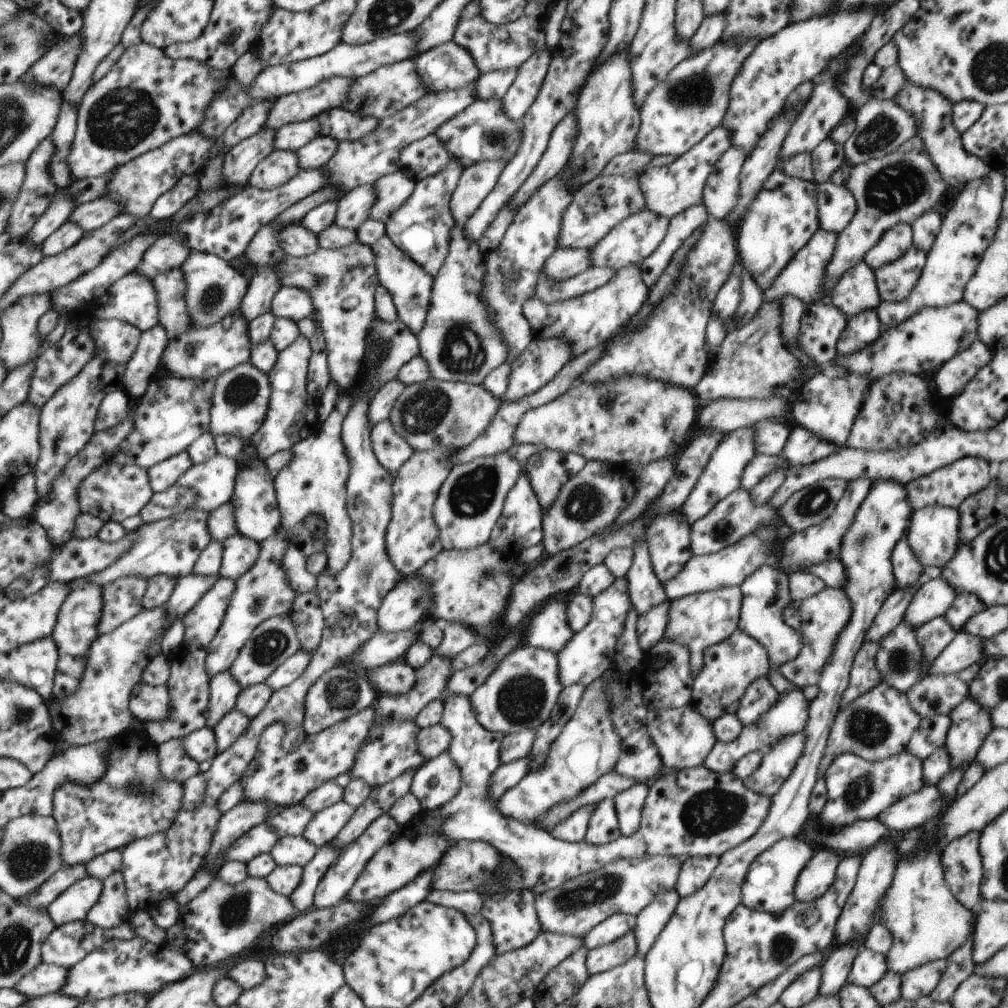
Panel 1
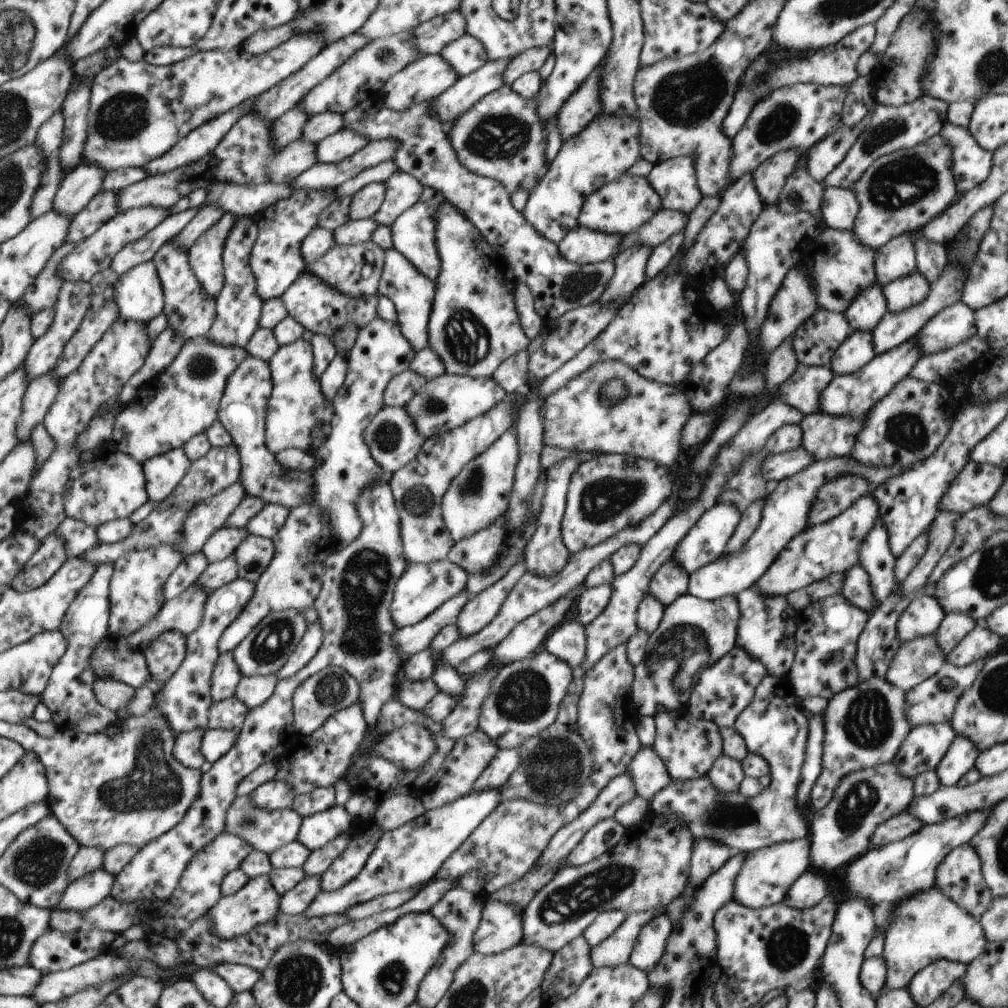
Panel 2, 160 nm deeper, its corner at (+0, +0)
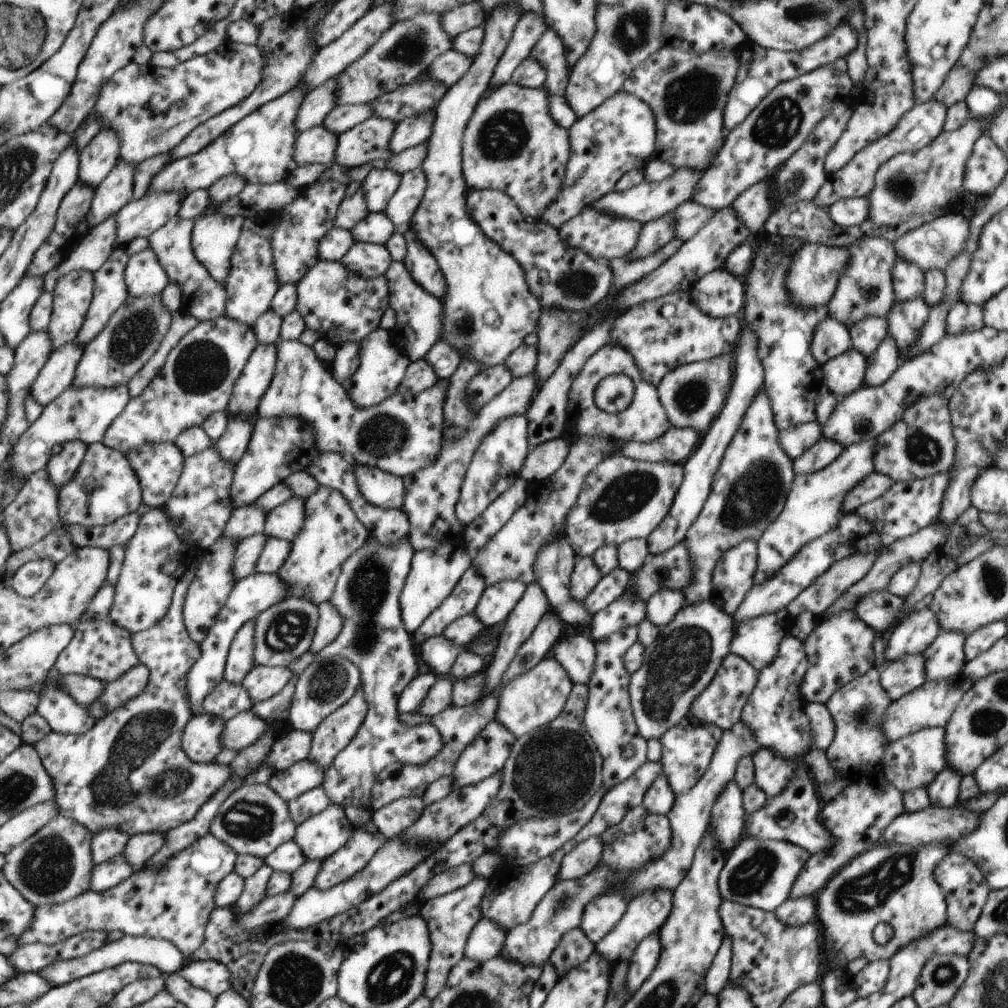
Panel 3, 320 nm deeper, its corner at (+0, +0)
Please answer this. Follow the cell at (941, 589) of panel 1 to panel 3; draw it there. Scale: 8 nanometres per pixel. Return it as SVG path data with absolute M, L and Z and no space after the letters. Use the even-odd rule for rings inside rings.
M929 607L918 608L908 614L888 639L884 660L895 663L906 655L923 653L942 632L938 619Z

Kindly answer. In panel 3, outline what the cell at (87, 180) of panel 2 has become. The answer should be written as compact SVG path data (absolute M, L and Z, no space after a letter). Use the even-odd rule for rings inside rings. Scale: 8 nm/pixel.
M114 129L102 130L79 154L79 178L93 189L108 176L120 159L121 140Z

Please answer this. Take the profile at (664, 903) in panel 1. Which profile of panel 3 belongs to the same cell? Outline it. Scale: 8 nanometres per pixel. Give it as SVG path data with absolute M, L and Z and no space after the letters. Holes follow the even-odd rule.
M659 933L649 934L636 947L634 954L630 957L629 969L624 982L630 994L636 992L652 974L659 959L660 949Z

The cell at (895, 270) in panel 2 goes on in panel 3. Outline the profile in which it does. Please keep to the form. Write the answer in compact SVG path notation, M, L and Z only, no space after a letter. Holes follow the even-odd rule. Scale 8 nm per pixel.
M897 258L892 269L892 280L896 302L923 296L925 274L915 264Z

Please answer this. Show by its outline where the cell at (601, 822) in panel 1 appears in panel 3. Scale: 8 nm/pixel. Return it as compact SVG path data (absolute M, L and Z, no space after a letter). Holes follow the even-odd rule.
M590 837L579 842L560 863L558 880L578 880L592 872L600 862L603 843L600 837Z

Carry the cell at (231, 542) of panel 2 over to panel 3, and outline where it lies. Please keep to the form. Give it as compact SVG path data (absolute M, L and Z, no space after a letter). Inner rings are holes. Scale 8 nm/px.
M258 503L240 505L234 509L228 524L220 537L226 535L231 539L244 540L265 530L266 512Z

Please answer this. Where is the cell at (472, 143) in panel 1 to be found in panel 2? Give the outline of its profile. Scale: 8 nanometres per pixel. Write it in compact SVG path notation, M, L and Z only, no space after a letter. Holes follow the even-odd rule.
M502 85L498 90L484 95L452 122L452 126L447 126L446 130L460 164L474 175L488 177L503 184L510 195L516 191L526 191L530 194L548 172L550 164L545 151L547 131L541 124L537 100L535 97L525 99L511 85Z

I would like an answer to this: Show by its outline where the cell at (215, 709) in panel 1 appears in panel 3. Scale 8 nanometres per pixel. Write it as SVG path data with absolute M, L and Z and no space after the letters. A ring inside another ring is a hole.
M255 619L247 620L232 639L227 663L225 664L224 680L241 683L246 674L255 667Z

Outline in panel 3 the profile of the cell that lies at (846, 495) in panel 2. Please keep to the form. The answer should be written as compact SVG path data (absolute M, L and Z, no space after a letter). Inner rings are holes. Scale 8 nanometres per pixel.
M872 473L860 485L856 485L843 504L843 514L854 512L860 505L879 499L895 483L891 476Z

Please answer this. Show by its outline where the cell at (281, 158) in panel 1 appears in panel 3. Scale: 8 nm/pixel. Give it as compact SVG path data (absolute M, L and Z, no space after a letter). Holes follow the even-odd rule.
M318 125L301 132L294 143L293 159L297 166L326 165L334 162L338 148L339 135L328 130L324 125Z

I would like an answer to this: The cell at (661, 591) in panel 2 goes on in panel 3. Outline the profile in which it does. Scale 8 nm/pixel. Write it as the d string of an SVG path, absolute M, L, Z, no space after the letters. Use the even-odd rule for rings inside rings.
M663 588L645 602L645 619L661 629L676 616L683 607L683 602L682 592Z

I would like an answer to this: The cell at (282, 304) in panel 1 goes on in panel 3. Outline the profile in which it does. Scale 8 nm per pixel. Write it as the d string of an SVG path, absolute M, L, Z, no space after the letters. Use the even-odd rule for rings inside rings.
M319 259L297 282L297 305L295 309L304 318L307 328L318 332L321 338L339 348L345 342L360 343L364 337L379 327L384 311L389 308L388 291L388 281L384 275L363 277L346 268L340 261Z

